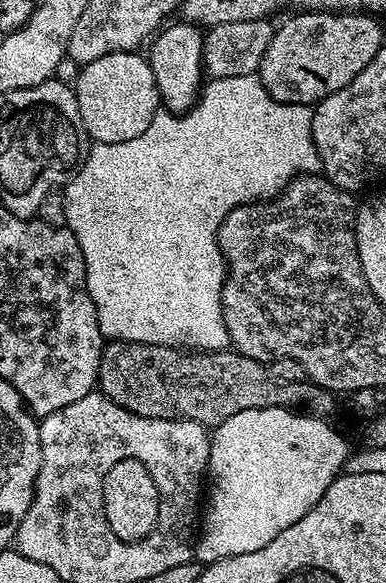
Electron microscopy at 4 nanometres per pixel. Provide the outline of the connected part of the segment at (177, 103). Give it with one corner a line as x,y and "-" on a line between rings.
176,20
165,25
151,39
152,51
147,51
146,57
153,68
163,109
171,110
173,114
183,114
185,110
192,109
202,89
202,79
206,74
203,64
204,37
201,27

